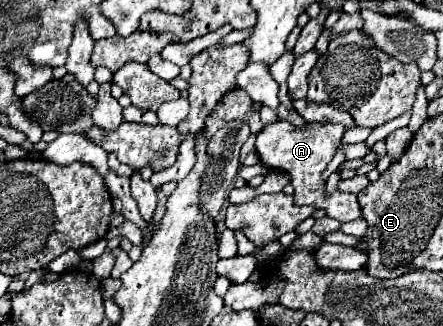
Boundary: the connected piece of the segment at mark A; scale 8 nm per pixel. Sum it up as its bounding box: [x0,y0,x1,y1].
[256,119,360,223]

